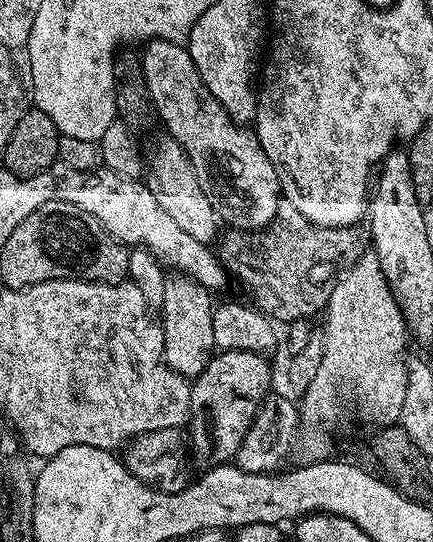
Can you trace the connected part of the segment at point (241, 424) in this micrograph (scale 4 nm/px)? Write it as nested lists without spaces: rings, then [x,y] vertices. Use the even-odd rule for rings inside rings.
[[[222,350],[214,353],[189,387],[189,420],[187,442],[191,454],[197,457],[201,468],[212,468],[234,461],[261,409],[269,387],[269,366],[265,354]]]

